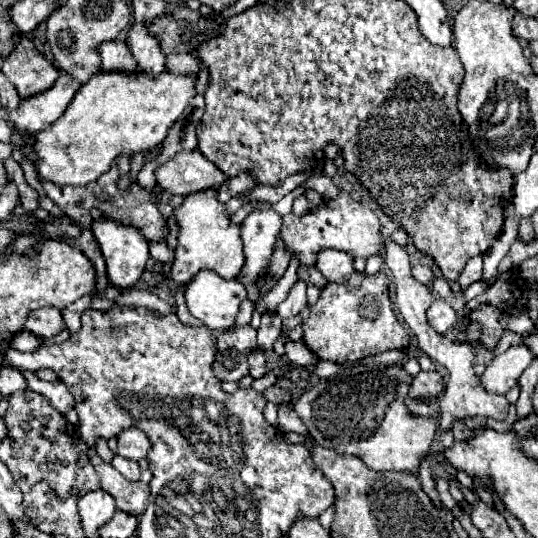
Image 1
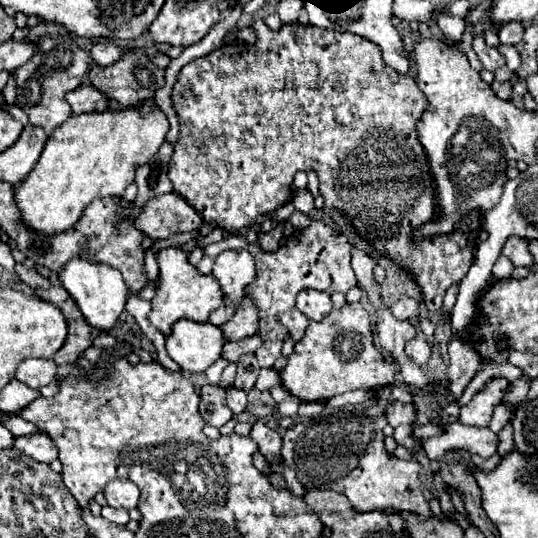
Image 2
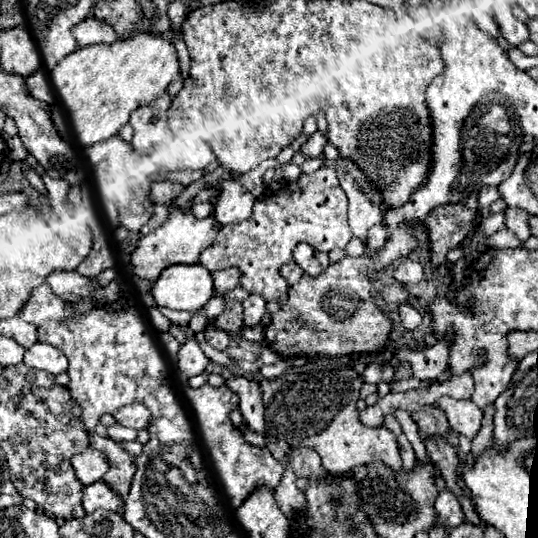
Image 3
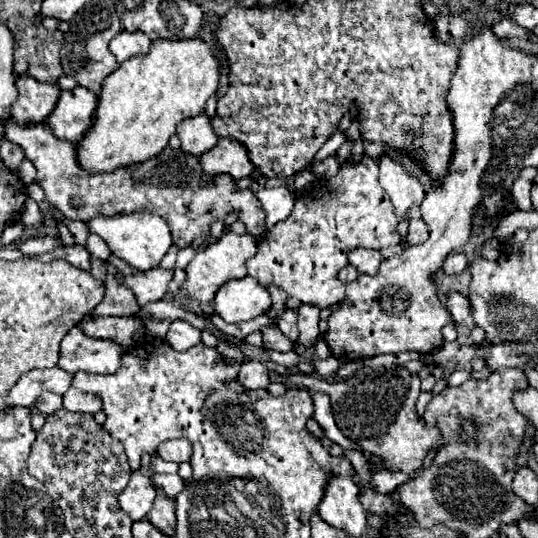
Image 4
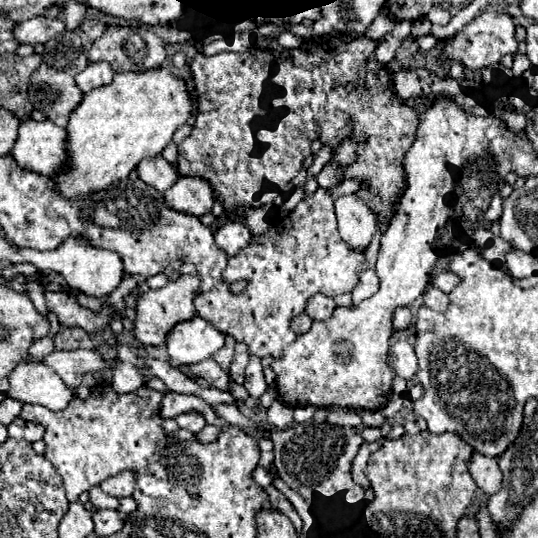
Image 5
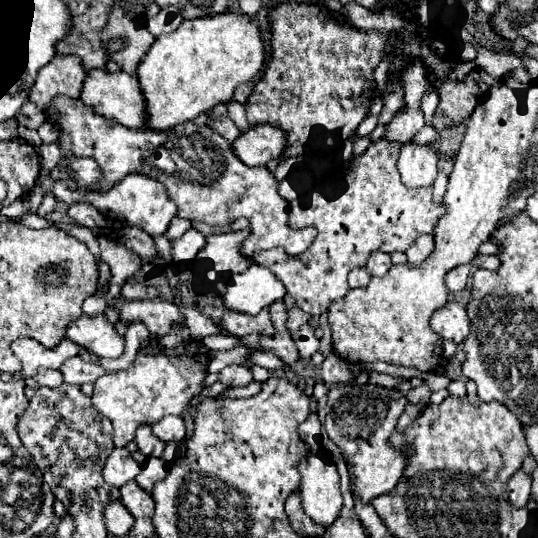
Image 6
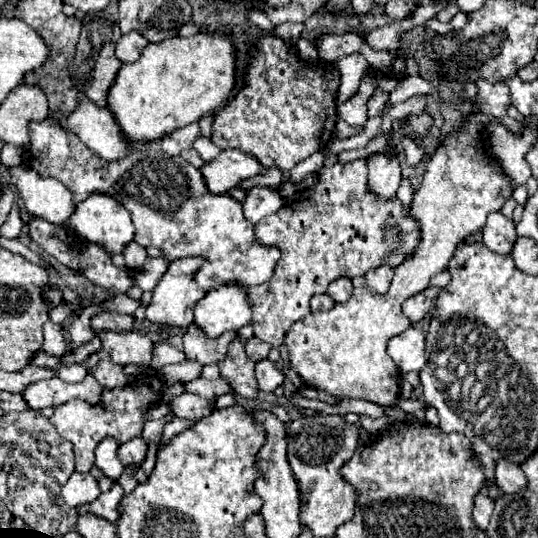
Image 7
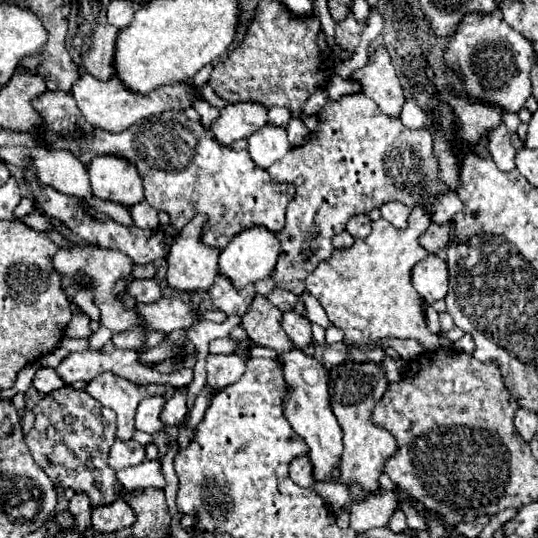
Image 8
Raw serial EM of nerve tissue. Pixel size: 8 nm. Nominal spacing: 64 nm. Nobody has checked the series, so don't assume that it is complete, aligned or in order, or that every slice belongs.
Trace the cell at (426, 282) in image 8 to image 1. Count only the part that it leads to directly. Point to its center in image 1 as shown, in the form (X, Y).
(441, 316)

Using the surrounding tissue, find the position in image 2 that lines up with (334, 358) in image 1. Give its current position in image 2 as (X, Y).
(314, 396)

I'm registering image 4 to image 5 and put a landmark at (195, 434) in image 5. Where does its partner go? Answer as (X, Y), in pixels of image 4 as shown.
(251, 393)

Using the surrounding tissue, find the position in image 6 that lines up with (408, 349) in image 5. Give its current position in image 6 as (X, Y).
(461, 311)

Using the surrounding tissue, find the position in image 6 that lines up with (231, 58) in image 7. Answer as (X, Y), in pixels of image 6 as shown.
(268, 32)

